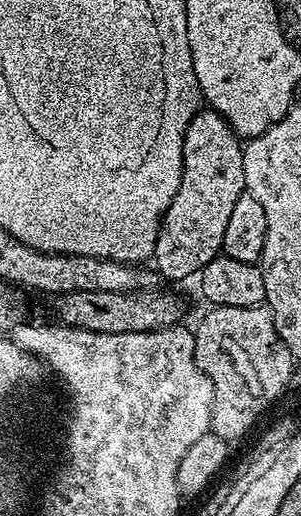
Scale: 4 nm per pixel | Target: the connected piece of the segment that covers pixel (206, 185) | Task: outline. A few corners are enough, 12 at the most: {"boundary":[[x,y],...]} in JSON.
{"boundary":[[202,108],[152,260],[169,281],[221,253],[246,192],[242,138]]}

